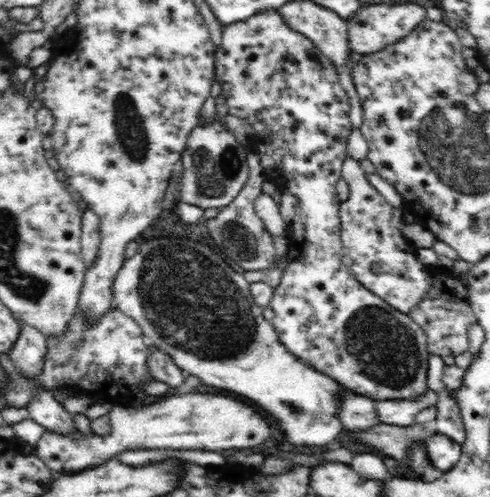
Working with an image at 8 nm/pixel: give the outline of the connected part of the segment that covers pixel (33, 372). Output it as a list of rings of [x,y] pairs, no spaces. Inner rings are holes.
[[[23,320],[20,323],[21,334],[12,346],[9,357],[24,378],[36,378],[44,368],[47,338]]]

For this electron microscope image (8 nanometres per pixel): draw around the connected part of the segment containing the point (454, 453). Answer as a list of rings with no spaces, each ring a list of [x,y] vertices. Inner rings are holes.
[[[436,433],[425,440],[426,456],[430,459],[435,470],[440,474],[449,472],[450,468],[456,466],[456,462],[460,460],[461,444],[452,440],[452,438]]]

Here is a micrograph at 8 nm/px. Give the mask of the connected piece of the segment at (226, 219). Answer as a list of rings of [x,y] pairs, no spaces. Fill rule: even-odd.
[[[246,188],[235,200],[222,208],[216,218],[205,222],[214,243],[245,271],[266,269],[276,256],[272,235],[267,232],[260,216],[256,215],[254,196],[246,196]]]

